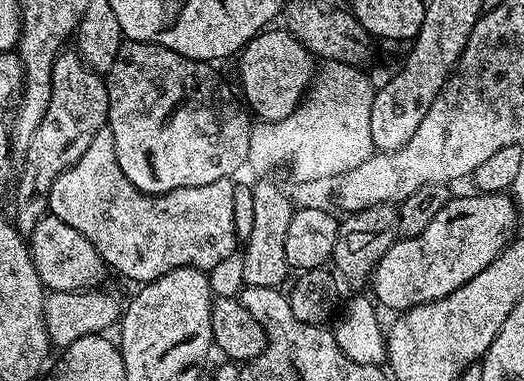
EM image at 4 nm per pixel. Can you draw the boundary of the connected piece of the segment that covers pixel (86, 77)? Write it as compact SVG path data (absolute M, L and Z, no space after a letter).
M77 51L59 52L52 66L52 94L48 110L44 110L44 118L40 126L36 126L32 142L28 142L26 158L20 164L22 173L18 176L16 224L23 233L30 233L38 219L47 215L52 182L56 182L56 178L60 178L60 174L71 168L84 150L92 146L92 138L96 138L96 134L107 127L109 114L105 79L88 67Z

